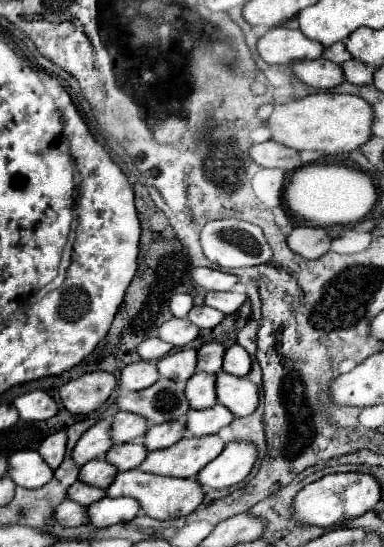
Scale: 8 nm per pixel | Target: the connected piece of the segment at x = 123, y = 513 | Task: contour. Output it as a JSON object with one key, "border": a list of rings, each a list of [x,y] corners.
{"border":[[[103,498],[87,508],[89,524],[107,528],[121,522],[131,522],[139,514],[141,506],[135,498]]]}

